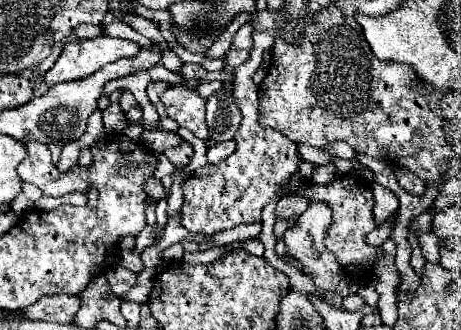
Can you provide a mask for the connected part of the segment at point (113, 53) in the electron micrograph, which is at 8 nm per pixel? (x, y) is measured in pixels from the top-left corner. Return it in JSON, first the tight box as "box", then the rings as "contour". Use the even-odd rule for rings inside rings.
{"box":[45,37,141,87],"contour":[[[115,37],[69,41],[65,43],[57,63],[45,73],[45,83],[53,87],[65,81],[79,81],[81,77],[89,77],[113,61],[135,57],[139,49],[141,47],[137,43]]]}

